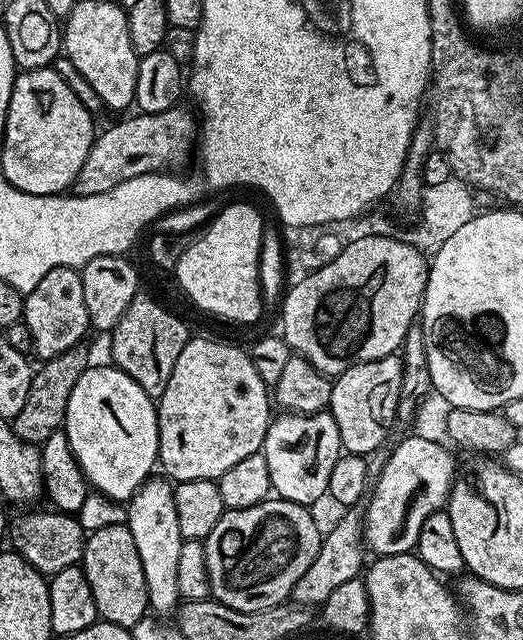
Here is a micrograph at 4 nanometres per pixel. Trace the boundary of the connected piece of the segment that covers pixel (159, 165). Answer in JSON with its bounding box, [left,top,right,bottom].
[72,108,199,197]

